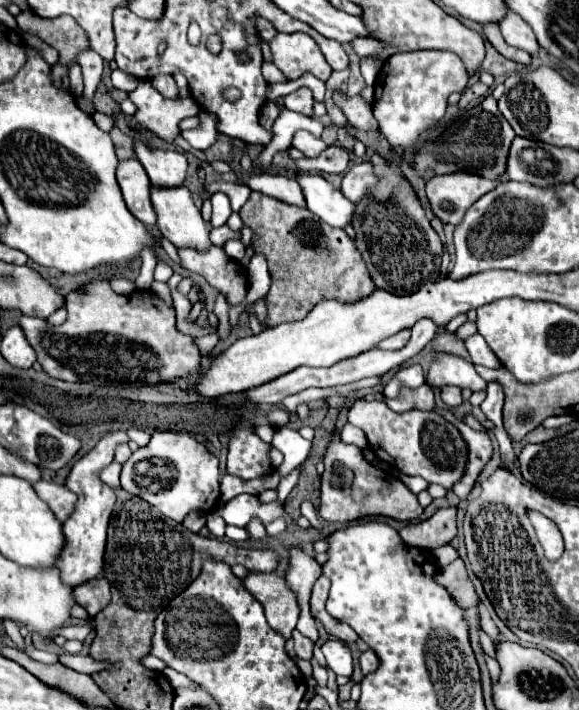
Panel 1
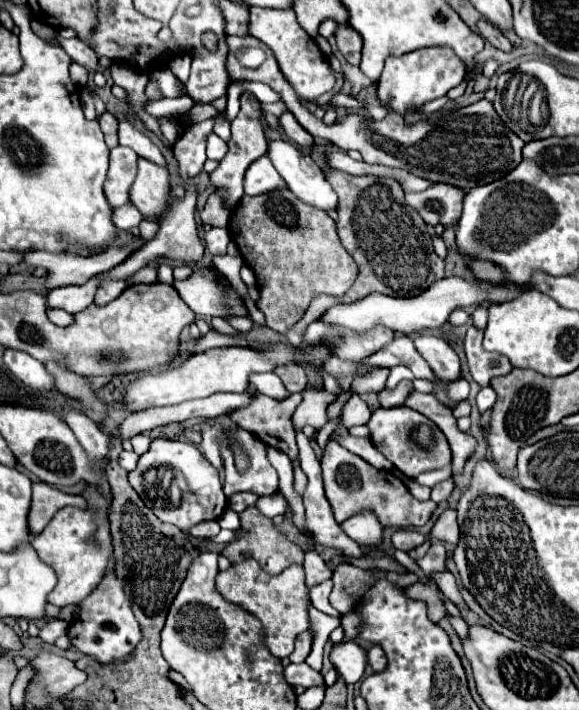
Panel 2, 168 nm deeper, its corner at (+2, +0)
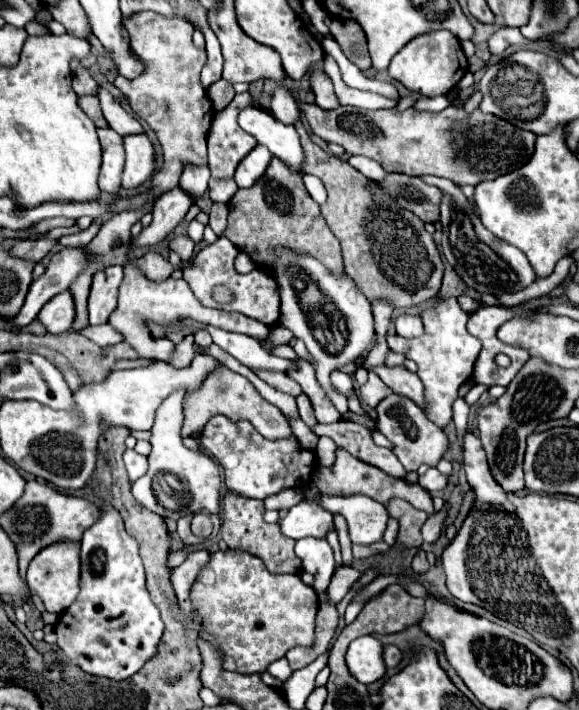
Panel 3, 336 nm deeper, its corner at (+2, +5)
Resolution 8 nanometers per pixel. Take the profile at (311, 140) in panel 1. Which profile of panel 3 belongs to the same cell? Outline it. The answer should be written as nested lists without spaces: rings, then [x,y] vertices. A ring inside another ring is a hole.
[[[277,86],[271,96],[271,112],[283,124],[293,124],[299,118],[299,108],[293,94],[287,88]]]

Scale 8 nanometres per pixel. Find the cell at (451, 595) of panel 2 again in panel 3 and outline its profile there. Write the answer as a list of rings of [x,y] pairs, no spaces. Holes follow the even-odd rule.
[[[313,484],[305,486],[303,494],[305,498],[287,510],[283,520],[279,520],[281,532],[293,540],[305,536],[325,538],[325,534],[333,528],[333,514],[319,506],[319,490]]]

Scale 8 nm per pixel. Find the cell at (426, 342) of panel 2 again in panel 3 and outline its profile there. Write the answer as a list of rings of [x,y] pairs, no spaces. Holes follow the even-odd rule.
[[[401,314],[397,316],[395,320],[395,328],[397,328],[397,334],[399,336],[421,336],[423,334],[423,324],[417,316],[411,316],[411,314]]]

